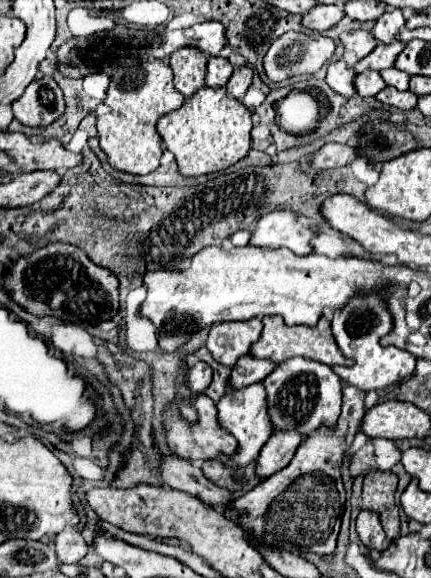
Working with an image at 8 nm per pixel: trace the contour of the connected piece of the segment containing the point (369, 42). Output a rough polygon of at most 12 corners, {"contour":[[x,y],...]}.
{"contour":[[367,30],[343,32],[345,50],[365,58],[377,46]]}

